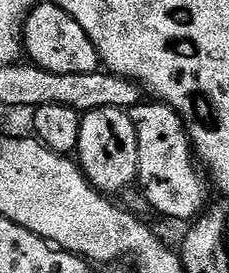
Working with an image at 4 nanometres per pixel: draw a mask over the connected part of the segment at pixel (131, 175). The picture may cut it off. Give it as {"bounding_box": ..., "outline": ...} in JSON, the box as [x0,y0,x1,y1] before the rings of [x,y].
{"bounding_box":[75,109,137,195],"outline":[[[94,109],[81,117],[75,161],[86,181],[102,194],[114,195],[124,185],[134,184],[137,176],[137,127],[128,112],[119,109]]]}

